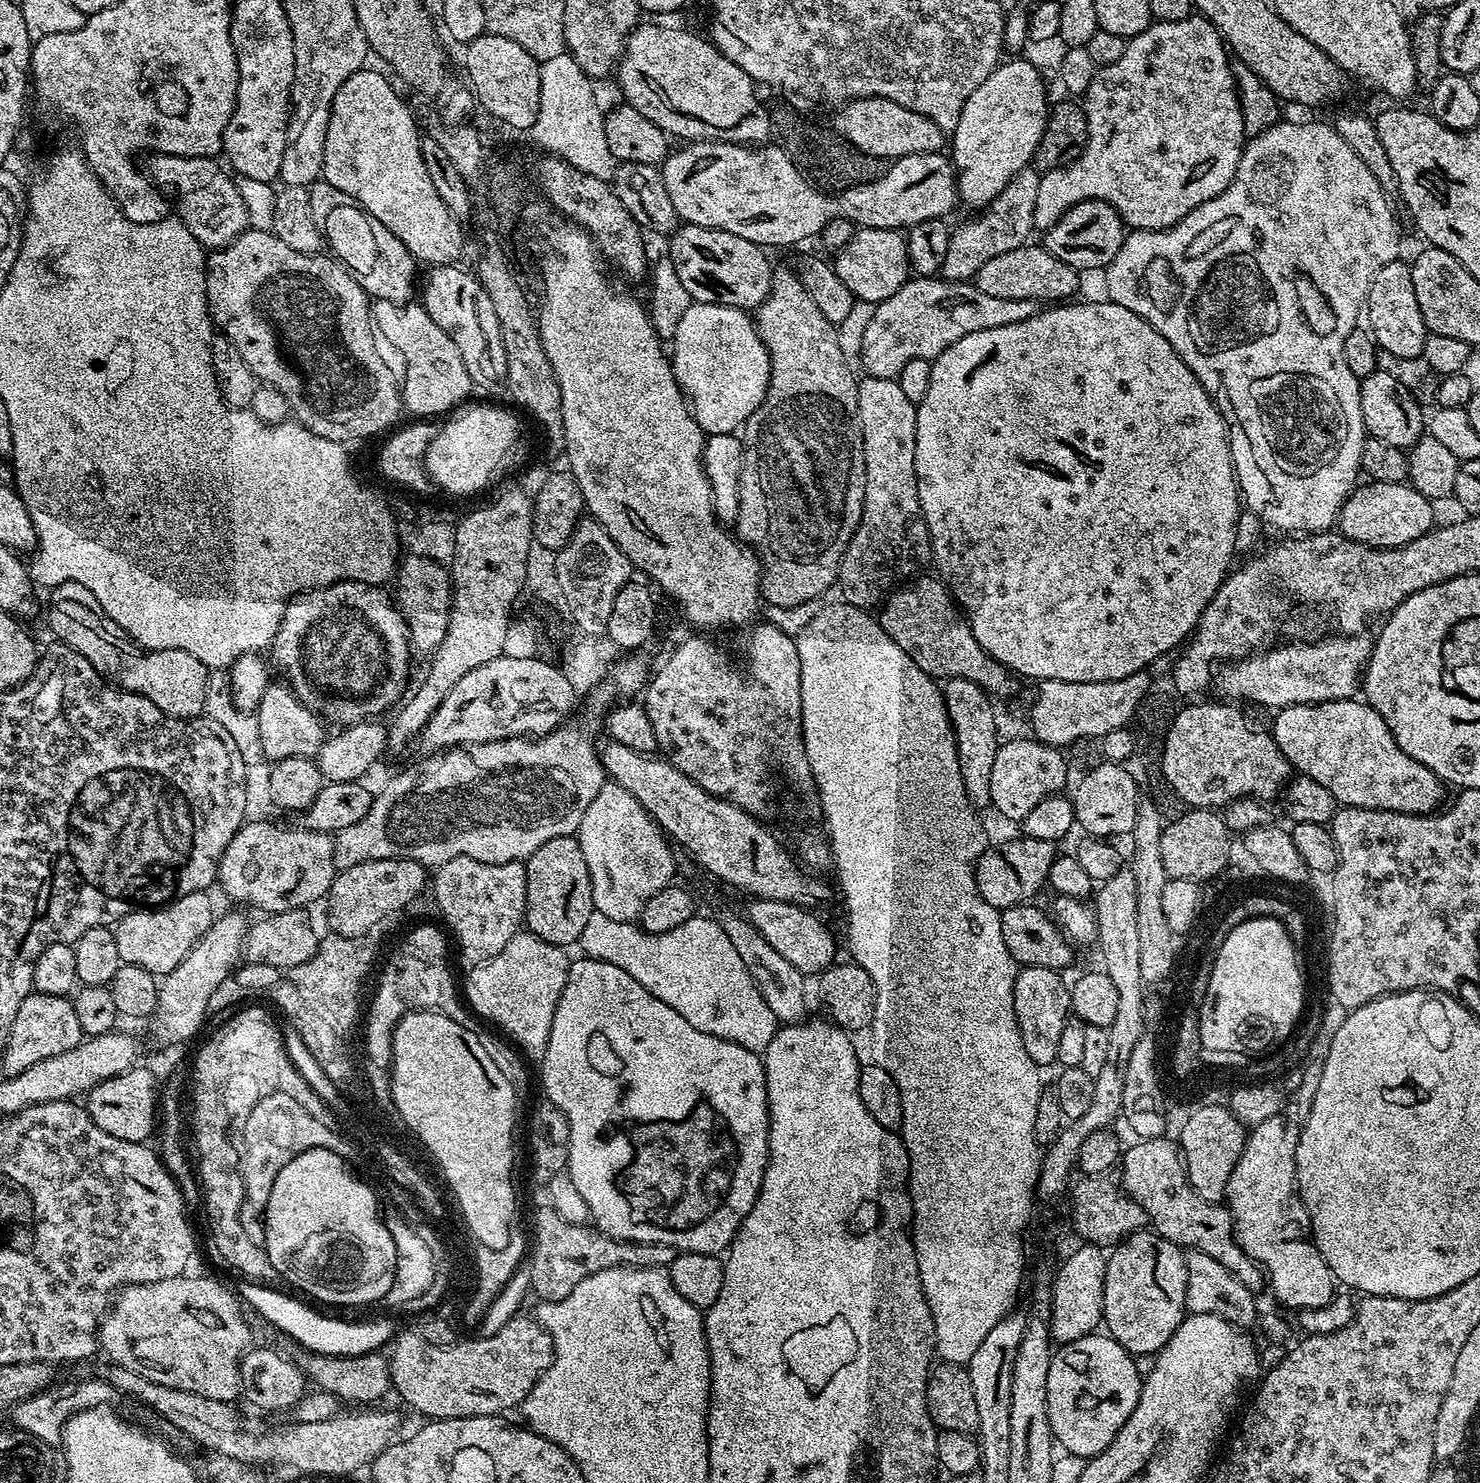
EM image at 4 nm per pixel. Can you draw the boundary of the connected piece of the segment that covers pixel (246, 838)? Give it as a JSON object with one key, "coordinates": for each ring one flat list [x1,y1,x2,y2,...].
{"coordinates":[[249,819,234,834,234,838,230,838,230,846,226,846,220,855,218,888,240,904,253,904,261,908,264,914,307,909,307,904,315,900,323,901,327,897,332,880,336,877,338,869,332,857,333,843,333,837,327,832,312,832,303,826,279,828,268,820]]}

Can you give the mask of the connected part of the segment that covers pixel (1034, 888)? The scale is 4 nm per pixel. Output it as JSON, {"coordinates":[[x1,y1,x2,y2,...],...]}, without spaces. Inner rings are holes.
{"coordinates":[[1021,835,1020,840,1004,840,1001,844,989,843,976,860,976,885,978,894,998,909,1013,908,1035,901,1036,895,1048,882,1050,866,1058,855,1057,845,1051,840]]}

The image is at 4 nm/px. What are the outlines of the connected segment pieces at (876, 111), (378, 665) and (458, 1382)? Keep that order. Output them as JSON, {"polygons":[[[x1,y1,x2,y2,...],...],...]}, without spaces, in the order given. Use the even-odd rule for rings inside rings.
{"polygons":[[[871,96,847,101,841,108,844,109,830,121,831,127,860,152,891,162,910,154,934,154,945,151,946,133,934,122,930,122,930,118,906,106,898,106,898,102]],[[343,580,325,588,301,592,284,607,280,629,270,645,272,660,284,671,283,679,292,693,329,725,347,726,359,724,361,720,380,718,388,707,391,709,405,695,404,679,408,676,410,657,408,621,393,597,384,591,383,587,374,584]],[[517,1314,492,1337,461,1339,450,1346,430,1346,419,1331,401,1331,390,1344,388,1373,392,1375,392,1388,416,1412,428,1420,449,1420,471,1416,499,1416,507,1408,519,1409,526,1394,534,1390,543,1374,552,1364,552,1335,531,1315]]]}

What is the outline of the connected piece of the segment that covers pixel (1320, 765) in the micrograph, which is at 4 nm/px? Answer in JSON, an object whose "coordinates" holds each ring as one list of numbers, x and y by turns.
{"coordinates":[[1363,699,1295,704,1275,716,1270,731,1289,765,1326,786,1337,805,1427,816,1445,803,1444,781,1402,750,1390,726]]}

